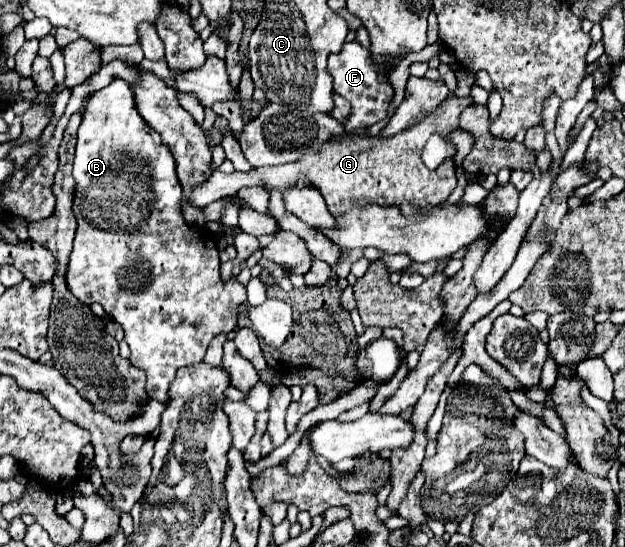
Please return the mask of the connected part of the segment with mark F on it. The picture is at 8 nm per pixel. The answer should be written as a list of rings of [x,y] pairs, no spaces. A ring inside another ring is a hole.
[[[346,41],[340,53],[332,53],[328,57],[326,71],[334,77],[334,93],[342,95],[352,107],[344,123],[346,131],[374,125],[386,117],[394,89],[390,83],[384,83],[384,75],[380,75],[380,71],[376,71],[376,63],[372,63],[372,55],[368,55],[368,51],[358,41]]]

